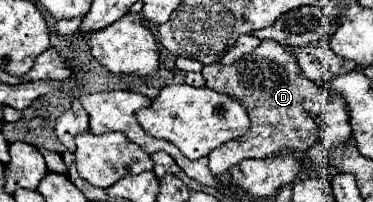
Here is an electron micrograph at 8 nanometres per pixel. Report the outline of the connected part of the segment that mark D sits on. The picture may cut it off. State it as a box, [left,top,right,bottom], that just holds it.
[202,40,328,176]

